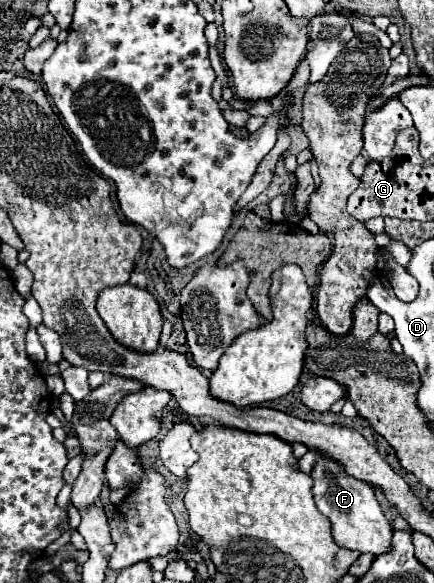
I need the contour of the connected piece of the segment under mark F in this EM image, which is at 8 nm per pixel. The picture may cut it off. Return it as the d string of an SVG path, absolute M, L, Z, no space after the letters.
M320 454L316 468L312 472L312 480L314 480L312 492L314 492L316 508L330 520L332 534L338 546L358 552L370 552L374 556L390 552L392 524L384 518L382 508L374 496L374 488L370 484L348 476L340 464Z

